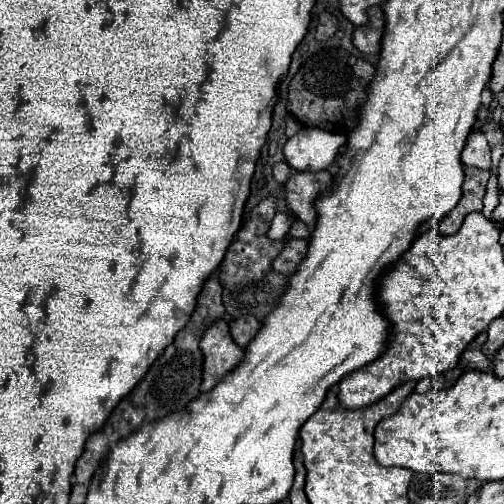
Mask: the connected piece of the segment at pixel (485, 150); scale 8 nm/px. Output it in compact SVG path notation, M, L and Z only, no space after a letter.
M473 131L463 149L463 165L473 165L477 169L491 169L491 147L481 131Z

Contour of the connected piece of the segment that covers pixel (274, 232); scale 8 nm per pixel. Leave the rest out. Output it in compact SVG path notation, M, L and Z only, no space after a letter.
M277 213L275 217L273 217L273 221L271 221L271 227L269 227L269 231L267 231L267 237L271 239L271 241L283 241L285 237L287 237L287 231L289 231L289 227L291 227L291 217L287 215L287 213Z

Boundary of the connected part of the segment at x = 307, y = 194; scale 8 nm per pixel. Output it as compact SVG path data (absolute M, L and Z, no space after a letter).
M293 171L289 179L283 183L285 185L285 201L289 211L303 221L305 225L313 225L317 215L313 201L317 193L333 183L333 175L327 171L317 171L317 173L297 173Z

